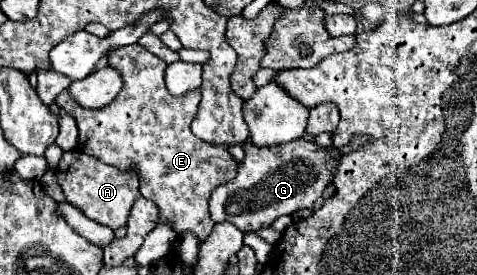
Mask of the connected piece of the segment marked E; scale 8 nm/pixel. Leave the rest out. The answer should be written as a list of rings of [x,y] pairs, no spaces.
[[[140,44],[122,46],[110,54],[110,66],[118,68],[124,86],[114,102],[100,110],[86,110],[76,104],[70,92],[62,92],[56,104],[78,122],[78,144],[82,152],[118,170],[138,170],[140,194],[160,208],[160,222],[170,220],[178,232],[192,230],[206,240],[214,228],[208,212],[212,190],[236,176],[236,162],[224,146],[196,138],[190,124],[198,112],[200,90],[172,96],[164,86],[164,62]]]

